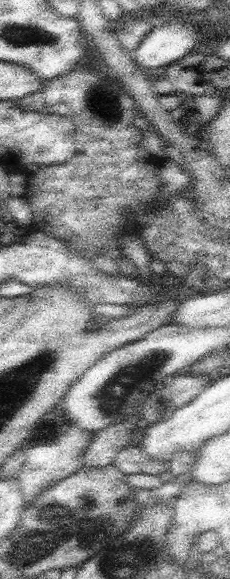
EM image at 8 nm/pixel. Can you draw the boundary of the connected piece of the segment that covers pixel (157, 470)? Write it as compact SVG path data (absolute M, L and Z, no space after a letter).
M129 445L115 456L113 465L117 465L127 476L136 473L159 475L164 471L169 471L170 463L159 463L145 454L139 446Z

